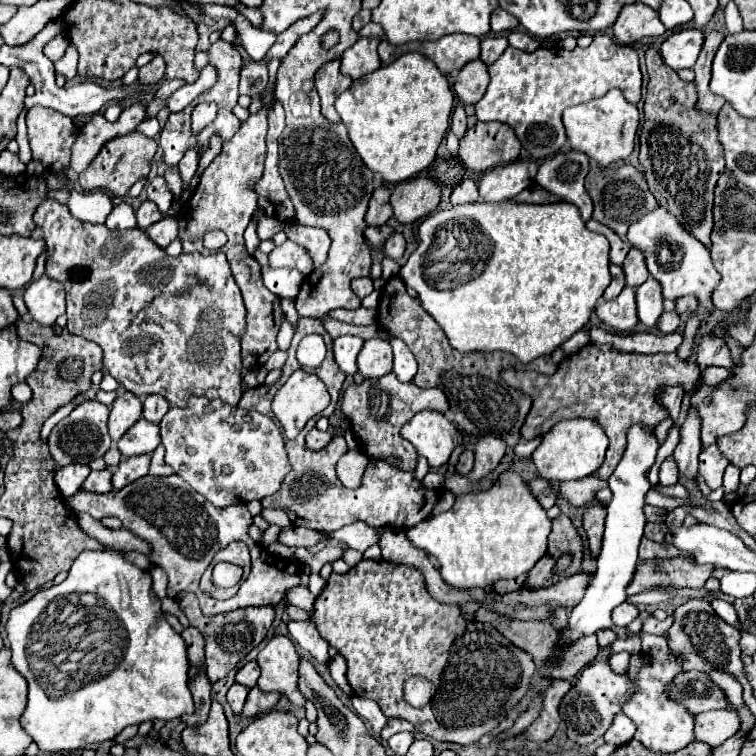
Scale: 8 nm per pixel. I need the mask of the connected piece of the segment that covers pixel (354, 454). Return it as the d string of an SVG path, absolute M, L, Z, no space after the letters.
M348 450L340 460L338 460L338 478L343 486L348 489L357 489L362 484L364 470L368 466L368 458L360 454L360 450Z

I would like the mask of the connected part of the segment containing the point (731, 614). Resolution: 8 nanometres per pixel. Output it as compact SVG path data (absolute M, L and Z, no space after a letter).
M712 600L712 608L718 612L718 616L724 620L724 622L728 622L730 626L736 626L736 628L740 628L740 620L738 620L738 614L736 614L736 608L730 604L730 602L726 602L726 600Z

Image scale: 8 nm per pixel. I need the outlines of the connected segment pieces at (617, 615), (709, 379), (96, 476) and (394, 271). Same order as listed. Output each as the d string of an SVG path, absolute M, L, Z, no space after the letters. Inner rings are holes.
M625 601L614 608L614 612L612 612L612 622L614 622L616 626L626 626L626 624L630 624L636 616L638 616L638 608L636 608L634 604Z
M710 368L706 374L704 374L704 382L710 384L710 386L716 386L720 384L722 380L726 380L730 376L730 370L726 368Z
M106 468L106 470L100 470L100 472L90 472L90 476L88 476L88 478L84 480L84 484L82 484L82 490L96 492L96 494L110 492L110 490L112 490L110 478L112 478L112 472L110 472L108 468Z
M384 258L382 260L382 278L384 280L390 280L392 276L398 276L398 272L400 272L400 264L398 262L394 262L392 258Z

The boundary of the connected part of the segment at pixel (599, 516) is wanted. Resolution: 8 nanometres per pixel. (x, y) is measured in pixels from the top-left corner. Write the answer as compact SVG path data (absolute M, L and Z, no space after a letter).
M600 502L586 506L584 516L582 516L582 528L586 532L586 546L588 546L588 554L592 558L598 558L600 548L602 548L604 518L606 518L606 506Z

